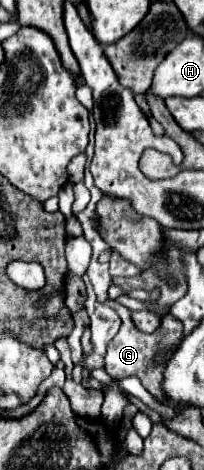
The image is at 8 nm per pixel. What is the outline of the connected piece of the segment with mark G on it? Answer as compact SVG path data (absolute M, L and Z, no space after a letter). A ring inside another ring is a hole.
M108 298L105 303L111 303L112 307L117 311L120 318L122 318L122 326L120 326L120 332L112 338L112 342L108 344L108 354L106 354L106 366L104 370L112 376L112 378L126 378L126 376L136 376L140 378L142 386L158 400L162 400L162 380L164 380L164 368L166 364L156 364L154 358L162 352L174 352L178 348L178 344L182 342L182 334L184 334L184 328L182 328L182 322L170 314L166 314L160 322L160 326L156 328L156 332L152 334L146 334L146 332L140 332L138 328L134 328L134 322L132 322L131 311Z

